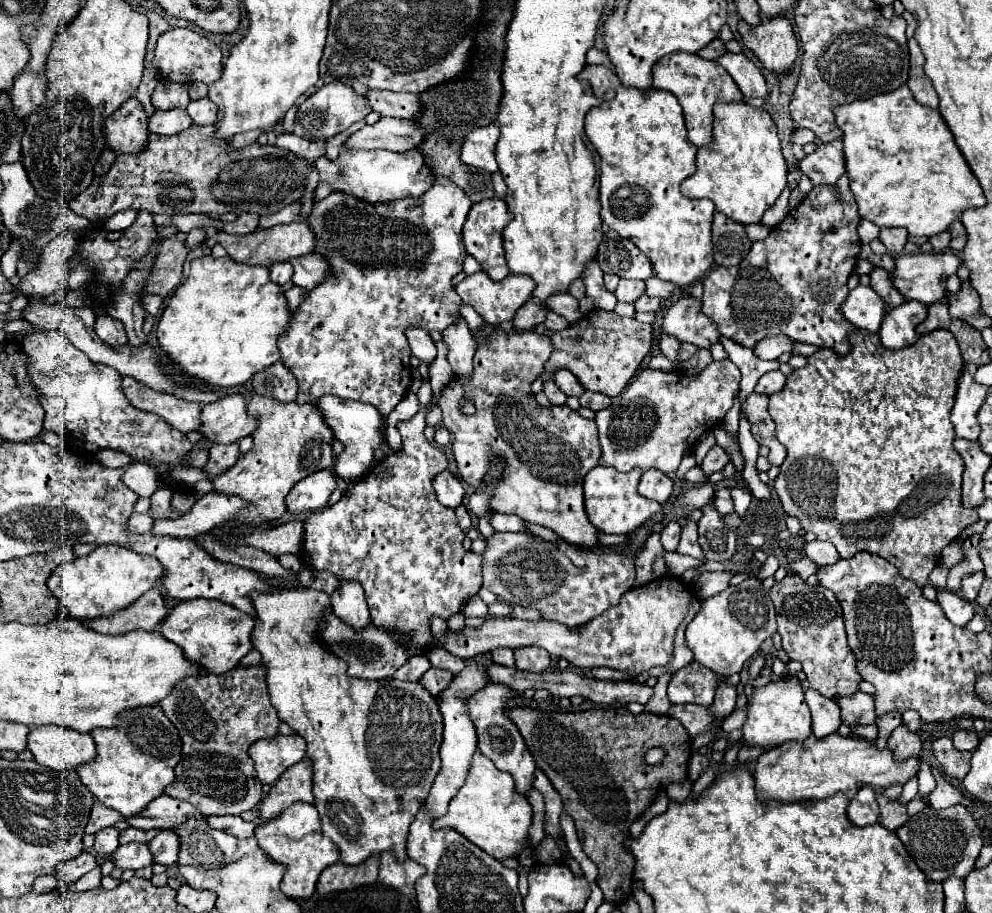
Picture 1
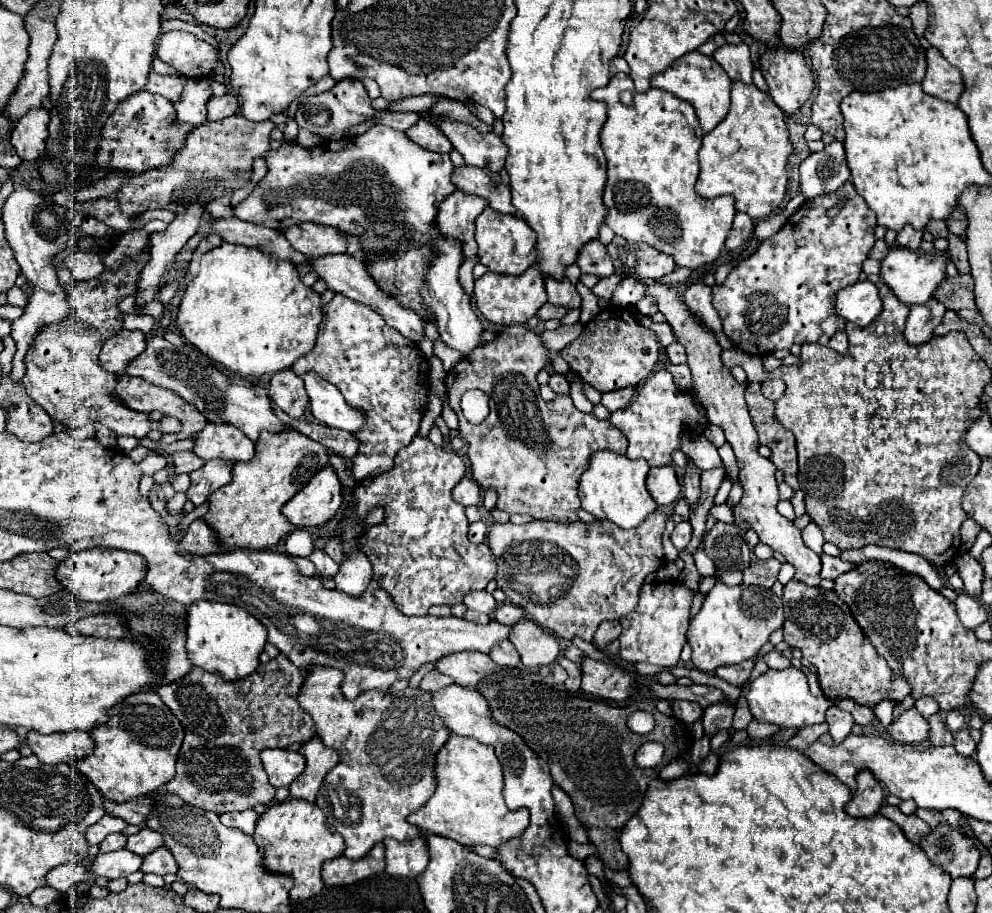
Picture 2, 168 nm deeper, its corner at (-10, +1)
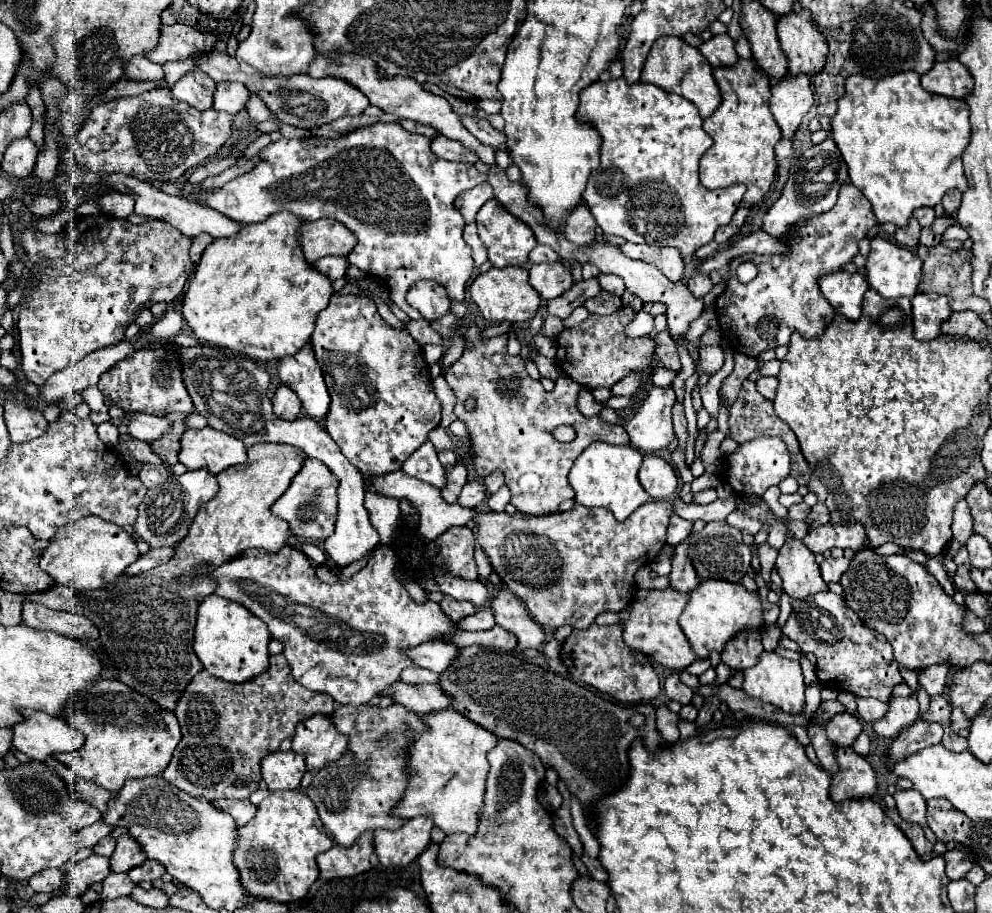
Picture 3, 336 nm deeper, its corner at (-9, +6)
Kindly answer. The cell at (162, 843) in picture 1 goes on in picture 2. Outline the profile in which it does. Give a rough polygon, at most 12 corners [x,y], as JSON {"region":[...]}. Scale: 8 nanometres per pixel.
{"region":[[162,846],[142,860],[144,874],[176,874],[174,856]]}

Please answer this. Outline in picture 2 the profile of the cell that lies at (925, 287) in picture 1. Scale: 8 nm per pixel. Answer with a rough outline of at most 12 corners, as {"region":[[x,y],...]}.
{"region":[[892,248],[880,276],[902,304],[922,304],[946,276],[940,252]]}

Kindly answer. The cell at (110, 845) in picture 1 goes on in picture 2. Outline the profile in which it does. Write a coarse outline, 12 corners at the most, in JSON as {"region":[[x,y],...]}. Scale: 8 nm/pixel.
{"region":[[110,834],[100,844],[100,852],[124,848],[124,834]]}

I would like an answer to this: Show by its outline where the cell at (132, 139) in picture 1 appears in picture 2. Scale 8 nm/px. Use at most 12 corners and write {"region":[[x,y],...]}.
{"region":[[140,90],[102,126],[96,166],[168,166],[194,126]]}

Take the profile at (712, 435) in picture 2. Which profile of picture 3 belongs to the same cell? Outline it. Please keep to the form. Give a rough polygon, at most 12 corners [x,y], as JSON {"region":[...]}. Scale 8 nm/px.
{"region":[[725,349],[725,365],[701,387],[703,407],[717,419],[719,385],[733,371],[733,349]]}

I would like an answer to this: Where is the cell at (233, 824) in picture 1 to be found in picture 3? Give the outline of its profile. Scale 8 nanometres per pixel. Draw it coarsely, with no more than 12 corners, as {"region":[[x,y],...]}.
{"region":[[217,799],[239,827],[255,815],[251,801]]}

